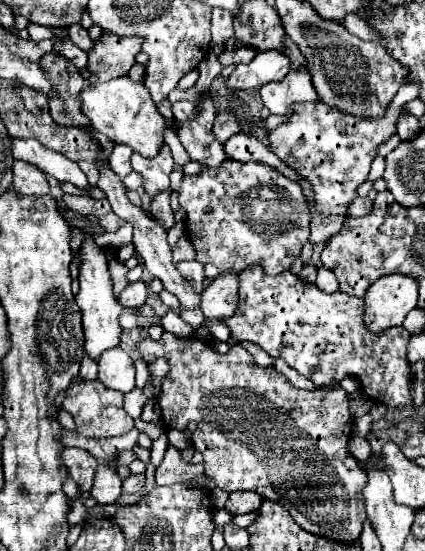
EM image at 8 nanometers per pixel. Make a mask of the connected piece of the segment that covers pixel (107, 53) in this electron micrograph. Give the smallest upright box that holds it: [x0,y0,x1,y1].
[89,31,141,83]

